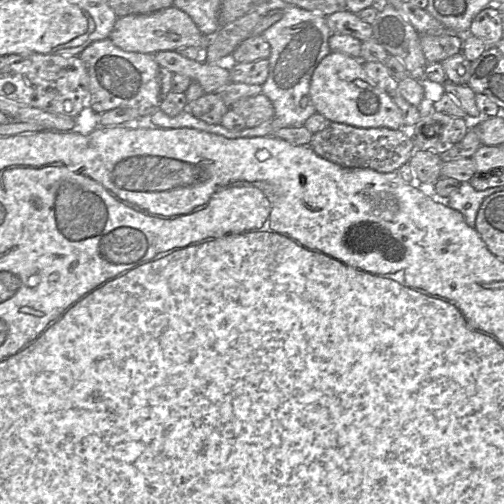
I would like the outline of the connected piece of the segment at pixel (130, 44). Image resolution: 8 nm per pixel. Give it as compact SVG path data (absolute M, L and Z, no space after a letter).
M172 6L150 14L132 14L117 18L110 40L121 50L155 54L159 51L177 51L183 47L204 47L209 37L202 34L188 14Z

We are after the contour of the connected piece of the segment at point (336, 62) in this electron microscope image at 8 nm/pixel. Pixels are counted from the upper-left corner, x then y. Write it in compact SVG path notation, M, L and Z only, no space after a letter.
M330 52L314 69L309 93L316 112L331 122L359 128L405 129L401 110L392 97L369 78L360 59L340 52Z

